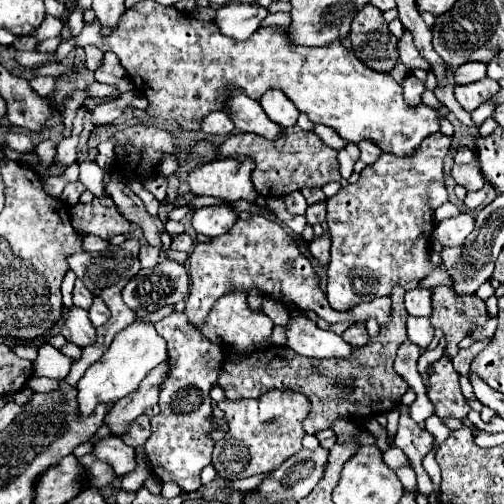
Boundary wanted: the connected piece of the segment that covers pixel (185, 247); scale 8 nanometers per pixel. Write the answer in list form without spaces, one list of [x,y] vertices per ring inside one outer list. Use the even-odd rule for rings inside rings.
[[[181,233],[181,235],[175,235],[173,237],[173,243],[171,243],[171,249],[177,249],[177,251],[191,251],[193,249],[193,239],[187,235],[187,233]]]

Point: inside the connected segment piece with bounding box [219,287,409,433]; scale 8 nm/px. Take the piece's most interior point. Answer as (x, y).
(360, 388)

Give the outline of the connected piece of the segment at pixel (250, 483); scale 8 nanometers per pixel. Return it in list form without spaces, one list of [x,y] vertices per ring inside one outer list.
[[[259,474],[253,477],[237,480],[236,483],[230,481],[228,487],[232,490],[248,491],[261,484],[261,481],[267,477],[266,474]]]

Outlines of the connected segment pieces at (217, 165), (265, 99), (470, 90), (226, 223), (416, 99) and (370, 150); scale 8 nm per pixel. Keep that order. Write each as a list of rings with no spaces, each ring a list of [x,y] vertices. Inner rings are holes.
[[[215,159],[211,163],[199,165],[193,173],[189,173],[187,183],[191,187],[191,193],[201,197],[209,195],[225,203],[245,199],[255,204],[257,191],[251,183],[253,169],[255,165],[251,161]]]
[[[269,89],[263,93],[261,97],[261,107],[263,111],[267,113],[267,117],[271,121],[275,121],[277,125],[281,127],[291,127],[297,123],[297,117],[299,117],[299,111],[297,107],[287,99],[287,95],[279,89]]]
[[[485,77],[481,81],[471,83],[471,85],[457,85],[455,87],[455,97],[465,111],[473,111],[481,103],[485,103],[491,95],[495,95],[497,91],[499,91],[499,83]]]
[[[225,203],[211,205],[211,207],[199,207],[193,211],[193,229],[209,237],[227,233],[235,221],[237,221],[237,213]]]
[[[407,75],[407,79],[401,83],[401,87],[403,87],[403,99],[405,99],[407,105],[415,107],[415,105],[421,103],[421,95],[423,95],[423,91],[425,91],[423,81],[419,81],[419,79],[413,77],[413,75]]]
[[[361,141],[361,143],[357,143],[357,147],[359,147],[359,161],[363,161],[363,163],[373,163],[377,157],[379,157],[379,153],[381,153],[381,149],[377,147],[377,145],[373,145],[373,141]]]

